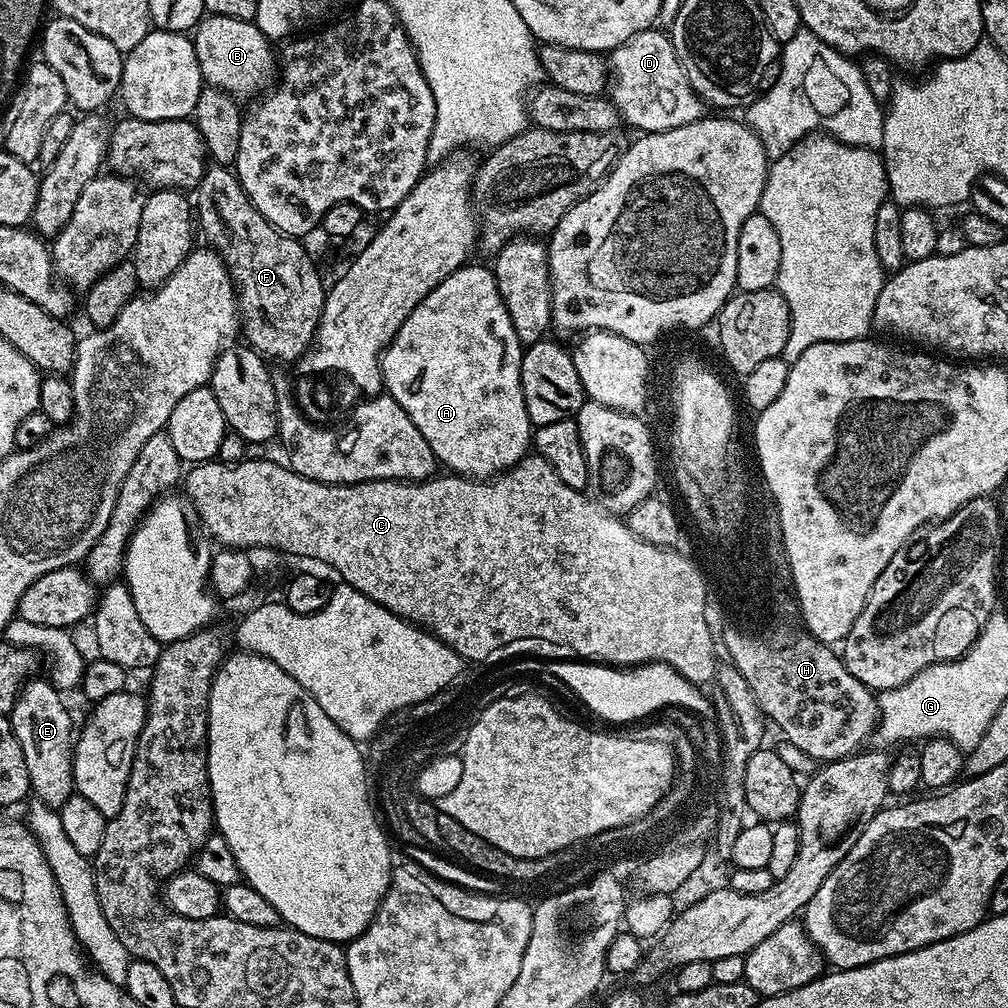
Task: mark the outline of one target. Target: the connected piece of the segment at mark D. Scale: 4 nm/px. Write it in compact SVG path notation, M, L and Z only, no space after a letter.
M653 26L642 30L607 57L610 73L610 99L620 111L621 121L641 133L665 132L690 122L705 119L706 105L690 86L686 70L679 64L672 37L667 31L659 32Z

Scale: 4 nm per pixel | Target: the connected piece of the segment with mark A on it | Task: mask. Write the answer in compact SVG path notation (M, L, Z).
M472 262L446 277L412 311L410 318L406 318L406 322L402 322L402 326L396 331L396 337L388 343L387 348L384 349L384 355L380 358L380 373L384 375L384 388L387 395L394 397L398 406L402 406L402 410L406 410L406 414L410 414L410 422L414 422L414 426L418 426L418 430L422 430L422 438L426 438L426 442L430 442L430 450L434 450L437 461L443 467L445 464L448 467L445 469L449 473L469 478L491 478L514 467L523 456L529 455L534 444L534 425L526 414L526 402L522 398L520 367L523 357L524 348L518 334L514 334L514 322L510 322L510 314L506 314L506 306L498 294L495 274L491 267L483 268L482 265Z

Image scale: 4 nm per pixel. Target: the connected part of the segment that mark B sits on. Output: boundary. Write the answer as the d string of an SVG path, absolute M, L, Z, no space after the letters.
M205 15L194 29L192 45L196 51L200 72L204 75L204 84L220 88L237 98L259 97L269 87L278 64L277 53L272 53L273 45L260 32L256 23L250 20Z

